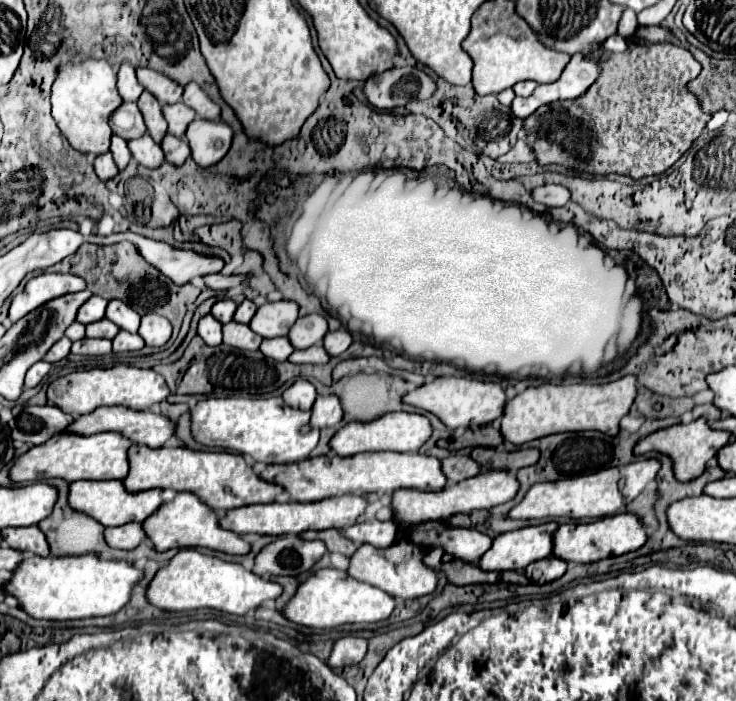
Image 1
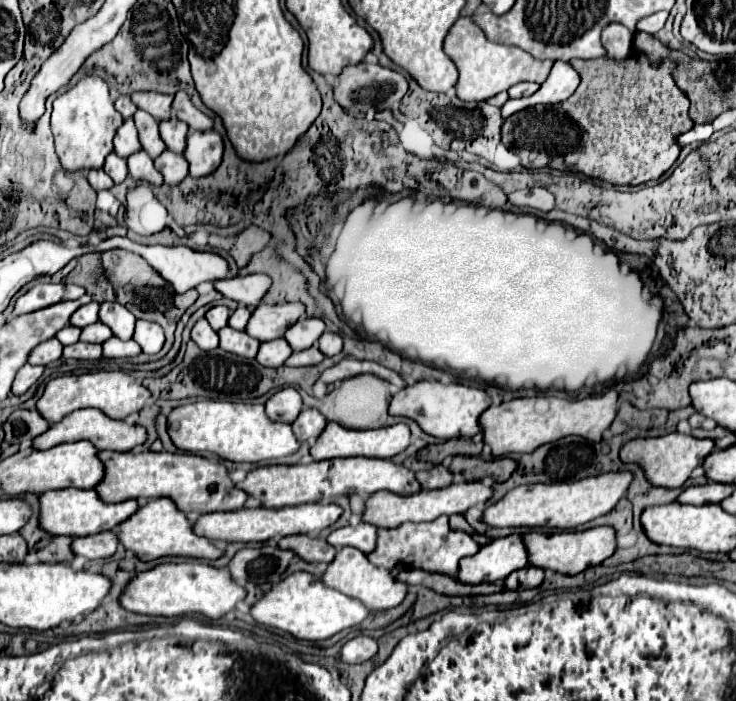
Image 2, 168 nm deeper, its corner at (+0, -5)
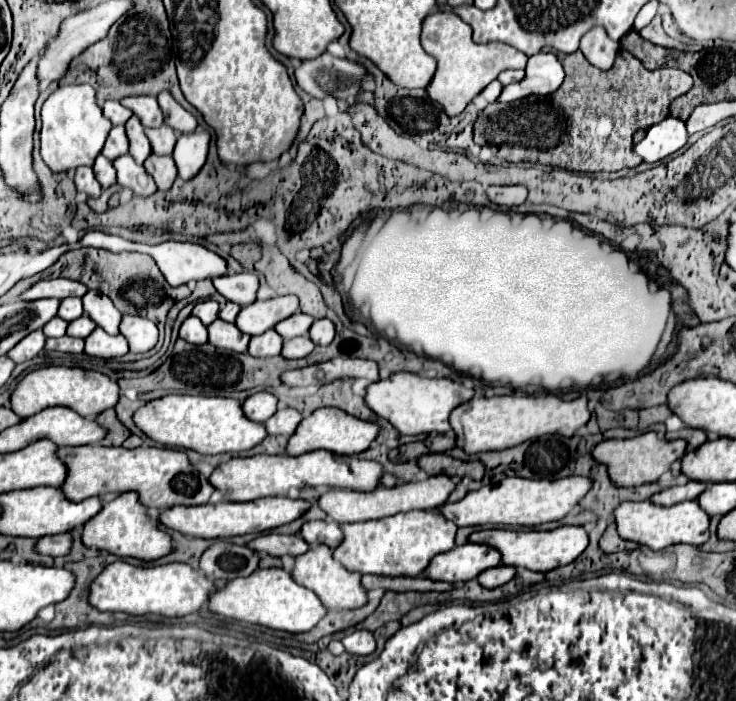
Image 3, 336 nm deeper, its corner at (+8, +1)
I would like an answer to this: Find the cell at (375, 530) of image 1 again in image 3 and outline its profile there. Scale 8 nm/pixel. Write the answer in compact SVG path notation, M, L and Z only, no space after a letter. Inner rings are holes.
M333 519L309 521L309 523L303 525L301 535L303 535L303 539L305 539L309 545L323 543L323 545L329 545L331 549L335 549L337 545L341 545L341 539L345 537L341 525L337 525L337 521L333 521Z

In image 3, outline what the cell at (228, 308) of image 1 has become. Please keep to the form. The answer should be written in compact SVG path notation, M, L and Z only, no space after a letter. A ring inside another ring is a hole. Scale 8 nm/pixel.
M209 299L209 301L199 301L195 307L193 307L193 315L199 317L205 325L211 325L215 319L217 319L217 313L219 313L219 303Z

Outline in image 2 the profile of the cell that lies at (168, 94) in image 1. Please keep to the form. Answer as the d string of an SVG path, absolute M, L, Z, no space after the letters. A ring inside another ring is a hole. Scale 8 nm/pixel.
M143 91L143 93L133 93L133 103L151 113L157 121L165 121L171 119L171 95L163 95L163 93L153 93L153 91Z

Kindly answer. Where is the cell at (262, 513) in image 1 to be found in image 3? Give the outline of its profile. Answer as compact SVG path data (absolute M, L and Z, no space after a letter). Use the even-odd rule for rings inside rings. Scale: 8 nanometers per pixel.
M267 497L255 499L249 503L217 503L217 505L201 505L201 507L171 507L161 515L161 523L169 529L177 529L183 535L195 535L203 539L223 539L245 533L263 533L285 523L299 519L311 507L305 499L289 499L289 497Z

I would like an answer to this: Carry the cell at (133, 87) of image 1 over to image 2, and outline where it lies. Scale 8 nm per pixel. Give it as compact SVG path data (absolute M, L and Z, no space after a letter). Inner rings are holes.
M119 97L119 99L115 101L115 109L121 113L121 117L123 117L123 119L133 117L133 115L135 115L135 111L137 111L137 107L135 107L135 105L133 105L133 101L131 101L131 97Z

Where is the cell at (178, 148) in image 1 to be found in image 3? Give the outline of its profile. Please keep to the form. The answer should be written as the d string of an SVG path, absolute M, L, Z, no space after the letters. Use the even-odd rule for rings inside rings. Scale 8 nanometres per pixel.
M151 153L147 157L147 161L145 161L145 169L155 179L157 189L161 189L161 191L171 189L175 177L177 177L175 161L169 155L155 155L155 153Z

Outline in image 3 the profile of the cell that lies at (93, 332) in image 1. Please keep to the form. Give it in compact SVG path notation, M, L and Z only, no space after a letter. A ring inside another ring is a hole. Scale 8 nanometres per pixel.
M81 315L79 319L75 319L75 321L71 321L71 323L69 323L69 327L67 327L67 335L85 339L85 337L89 337L89 335L93 333L93 329L95 329L95 327L97 327L97 325L95 325L95 321L93 321L93 319L89 319L87 315Z

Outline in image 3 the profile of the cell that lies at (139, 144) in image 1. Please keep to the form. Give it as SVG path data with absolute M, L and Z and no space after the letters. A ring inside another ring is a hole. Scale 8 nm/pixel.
M129 153L117 157L113 165L117 169L117 181L121 187L129 187L133 189L135 195L141 195L141 197L149 197L157 191L153 177L149 177L145 167L137 165Z

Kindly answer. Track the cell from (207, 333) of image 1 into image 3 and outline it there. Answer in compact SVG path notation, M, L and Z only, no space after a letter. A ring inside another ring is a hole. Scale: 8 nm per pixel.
M191 315L183 321L179 337L193 343L193 345L203 345L203 343L207 343L207 327L197 317Z

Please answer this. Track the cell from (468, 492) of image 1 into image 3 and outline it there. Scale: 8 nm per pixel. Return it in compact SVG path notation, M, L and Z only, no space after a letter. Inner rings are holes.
M435 475L425 481L417 481L417 483L401 483L393 489L377 487L375 491L369 491L369 493L349 491L349 489L331 489L321 495L319 505L329 517L333 517L337 523L345 525L345 523L357 523L357 521L383 519L383 517L413 511L413 509L433 509L433 507L443 505L453 491L455 491L455 483L449 477Z

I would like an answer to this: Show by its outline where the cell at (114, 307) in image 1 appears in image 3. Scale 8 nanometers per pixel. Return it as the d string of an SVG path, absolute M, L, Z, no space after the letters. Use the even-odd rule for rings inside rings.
M87 291L85 297L83 297L83 309L109 335L117 335L119 333L121 313L111 303L109 297L105 297L103 293L97 293L97 291Z

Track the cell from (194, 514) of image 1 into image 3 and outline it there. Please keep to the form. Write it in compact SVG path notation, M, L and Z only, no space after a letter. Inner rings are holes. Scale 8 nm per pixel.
M121 493L115 501L105 503L101 513L85 523L83 543L119 557L135 557L143 561L153 561L173 553L173 539L163 529L159 529L153 517L147 515L147 507L141 505L137 493Z

